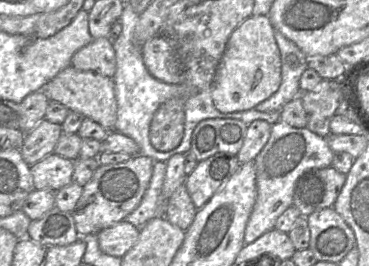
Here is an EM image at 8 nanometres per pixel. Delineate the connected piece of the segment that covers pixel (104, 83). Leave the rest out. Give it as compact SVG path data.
M72 65L60 71L41 90L50 101L57 101L65 105L70 111L82 114L108 132L114 131L117 120L117 100L112 78L91 71L81 71Z

